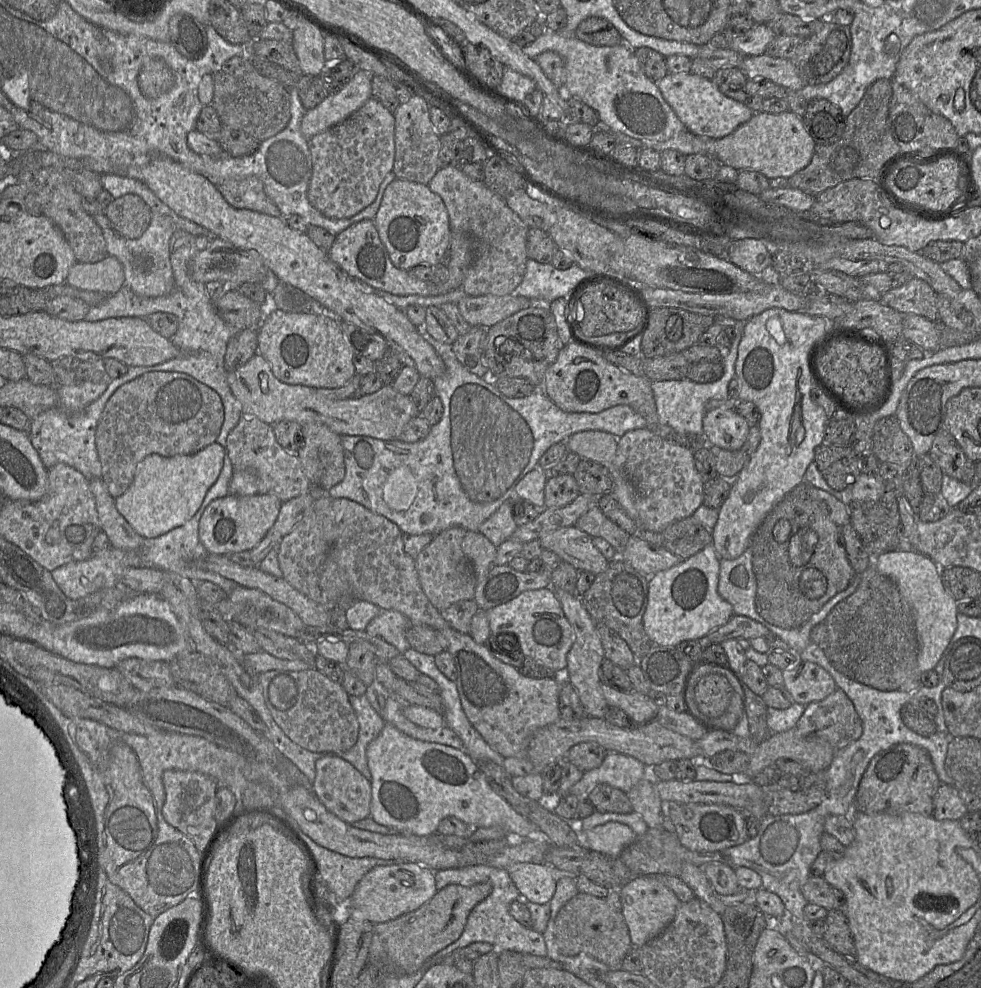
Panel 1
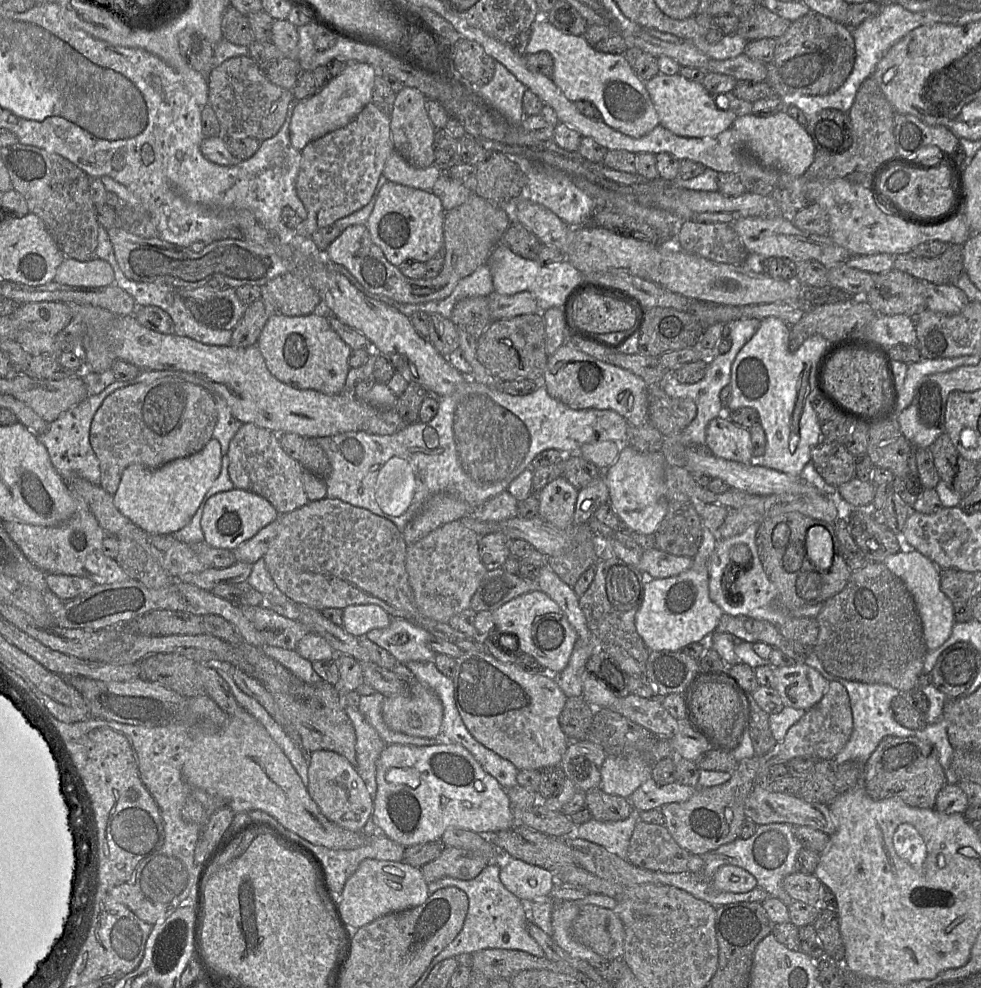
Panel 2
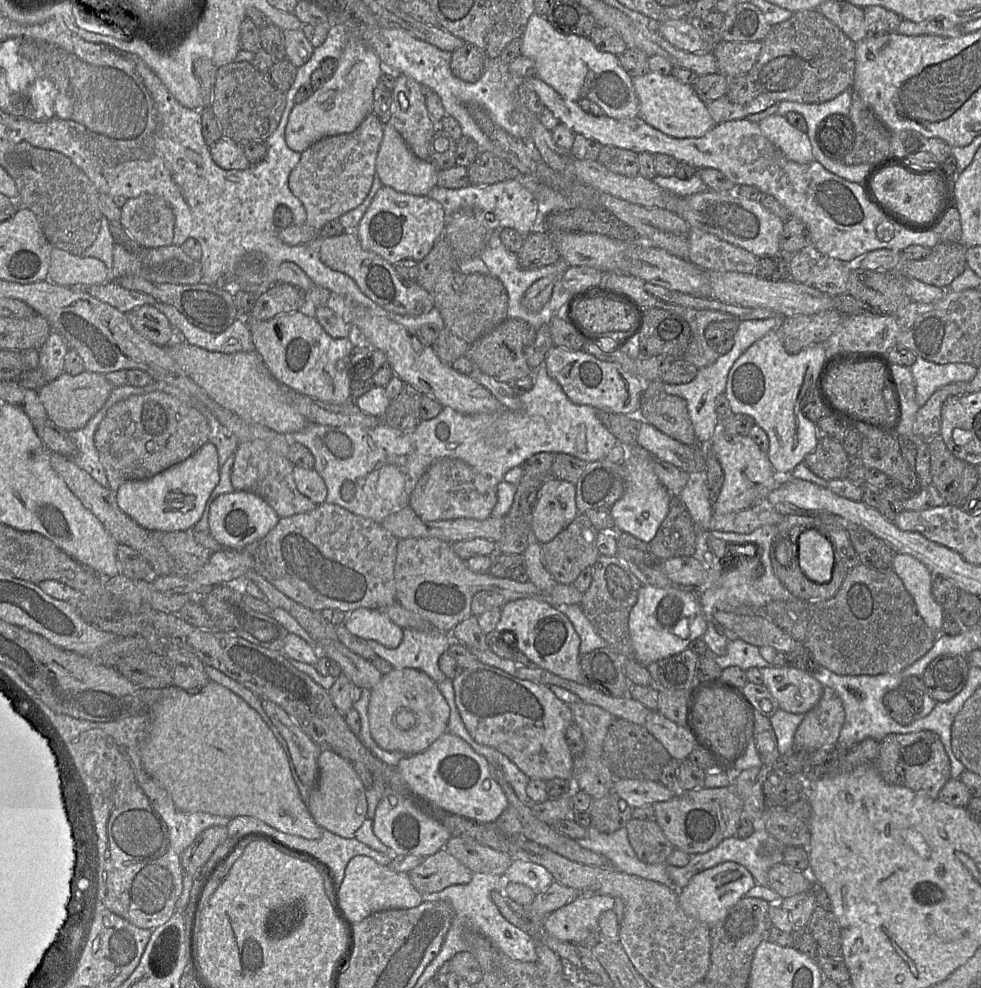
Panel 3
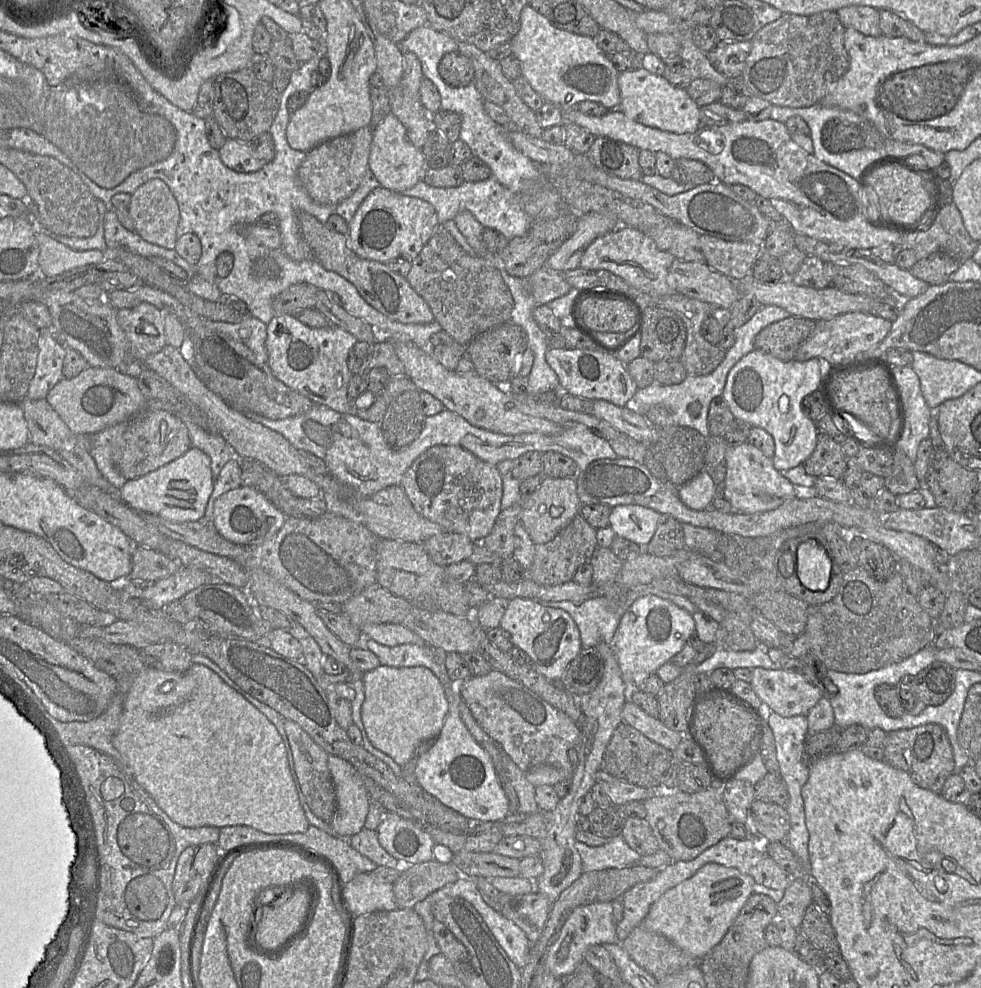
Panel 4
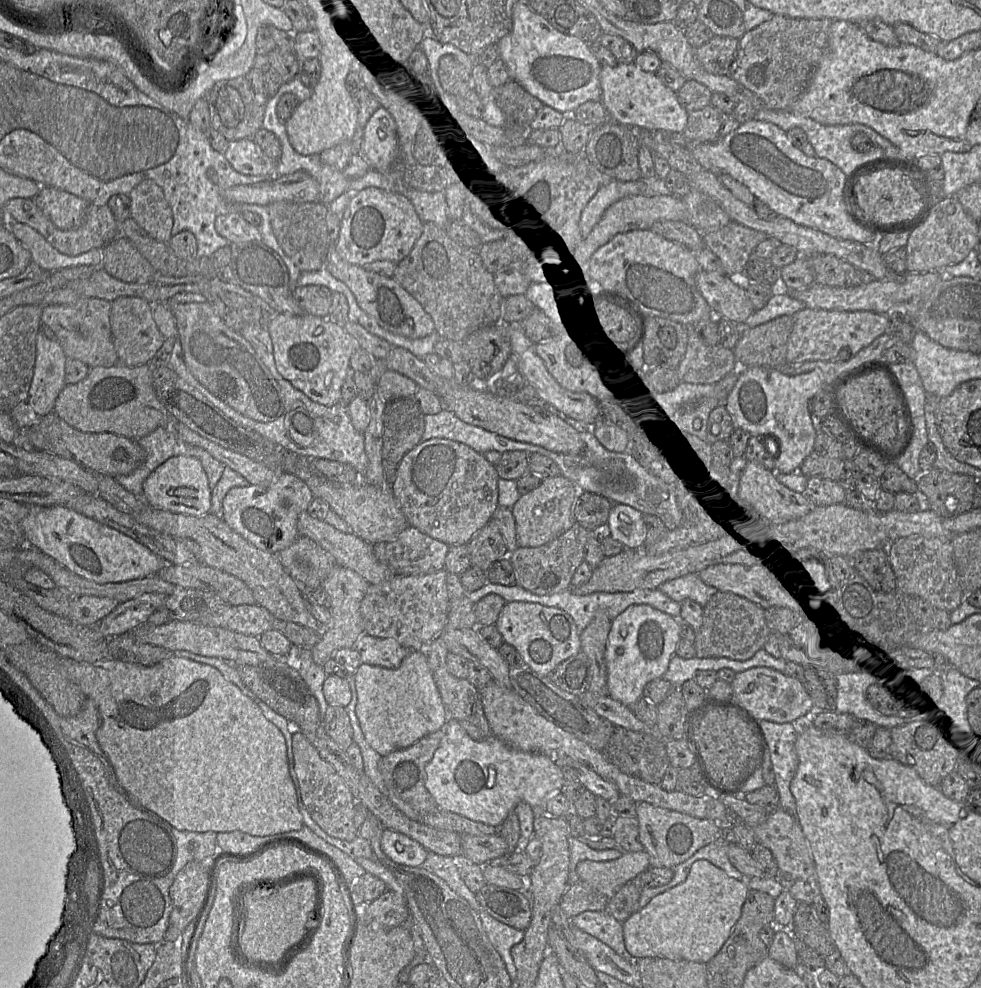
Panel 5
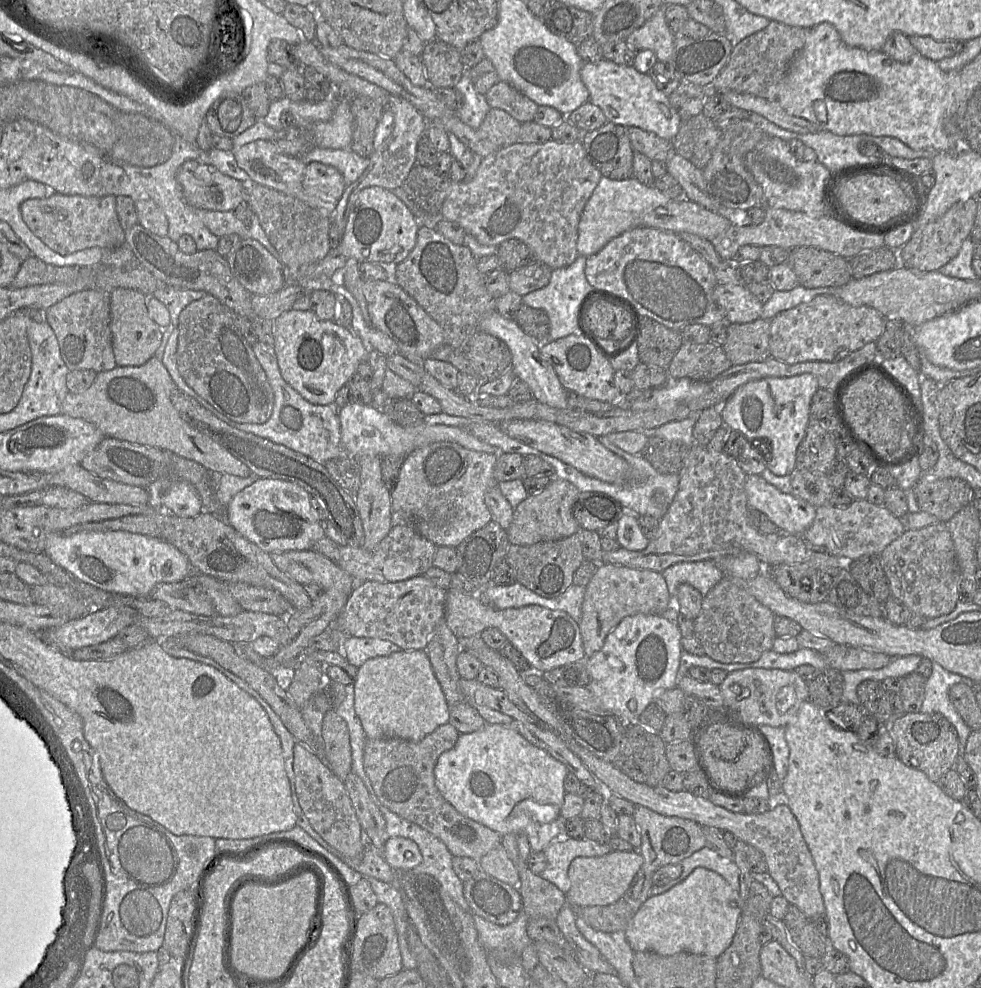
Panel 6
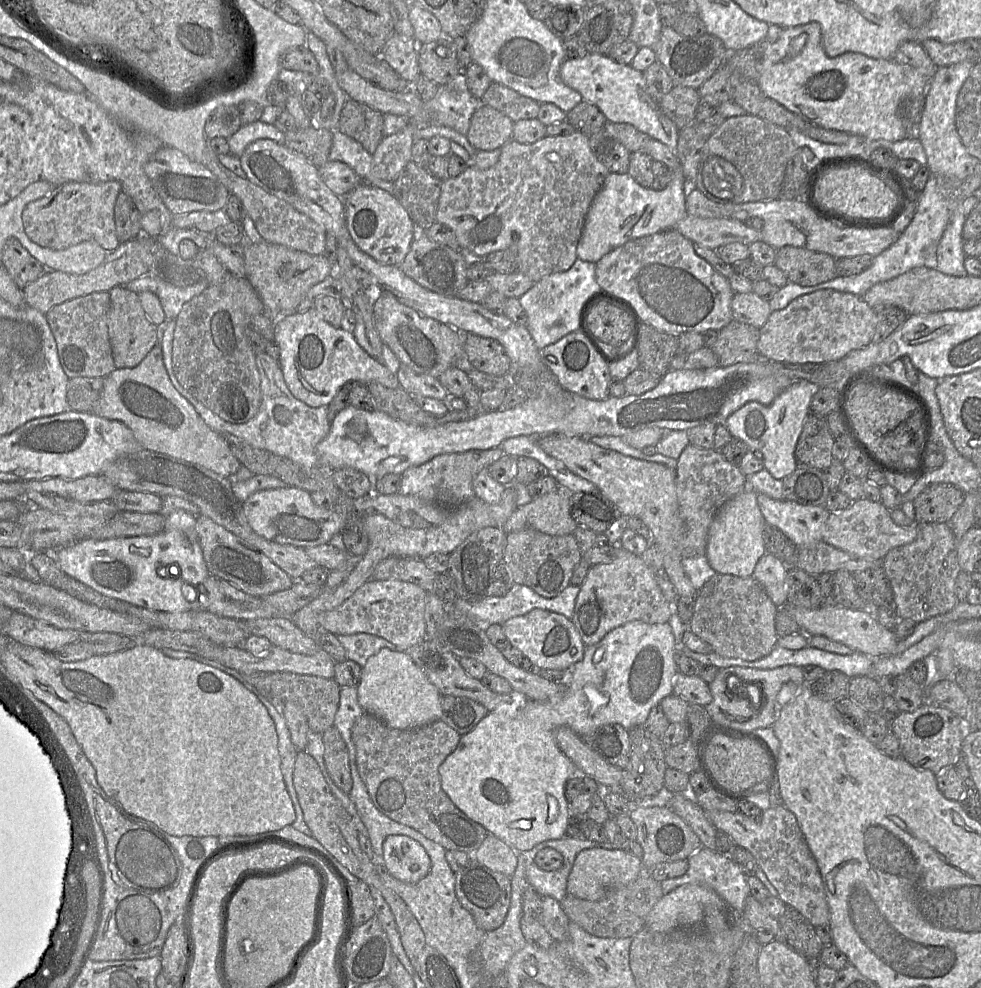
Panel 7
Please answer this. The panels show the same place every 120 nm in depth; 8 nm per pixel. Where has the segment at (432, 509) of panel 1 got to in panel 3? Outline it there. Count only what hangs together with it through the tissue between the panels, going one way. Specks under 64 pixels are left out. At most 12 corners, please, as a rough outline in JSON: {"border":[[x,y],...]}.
{"border":[[532,370],[520,411],[410,433],[309,423],[325,502],[377,523],[440,458],[498,483],[537,453],[605,459],[596,408]]}

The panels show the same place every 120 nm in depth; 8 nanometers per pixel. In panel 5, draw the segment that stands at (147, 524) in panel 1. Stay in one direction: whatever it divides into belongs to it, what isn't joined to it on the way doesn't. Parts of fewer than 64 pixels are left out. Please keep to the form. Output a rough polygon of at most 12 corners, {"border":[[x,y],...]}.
{"border":[[174,456],[143,483],[155,509],[203,516],[212,491],[199,459]]}

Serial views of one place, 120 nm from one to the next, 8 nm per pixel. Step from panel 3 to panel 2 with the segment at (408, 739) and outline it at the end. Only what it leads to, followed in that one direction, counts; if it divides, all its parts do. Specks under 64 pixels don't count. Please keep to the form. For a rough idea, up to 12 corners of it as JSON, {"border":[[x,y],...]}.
{"border":[[416,680],[387,696],[382,716],[399,733],[436,738],[443,705]]}

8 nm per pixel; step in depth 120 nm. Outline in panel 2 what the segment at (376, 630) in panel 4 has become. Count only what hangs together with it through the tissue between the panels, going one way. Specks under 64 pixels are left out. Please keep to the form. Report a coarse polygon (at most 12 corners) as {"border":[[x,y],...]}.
{"border":[[379,605],[343,609],[342,627],[353,636],[388,627],[389,613]]}

